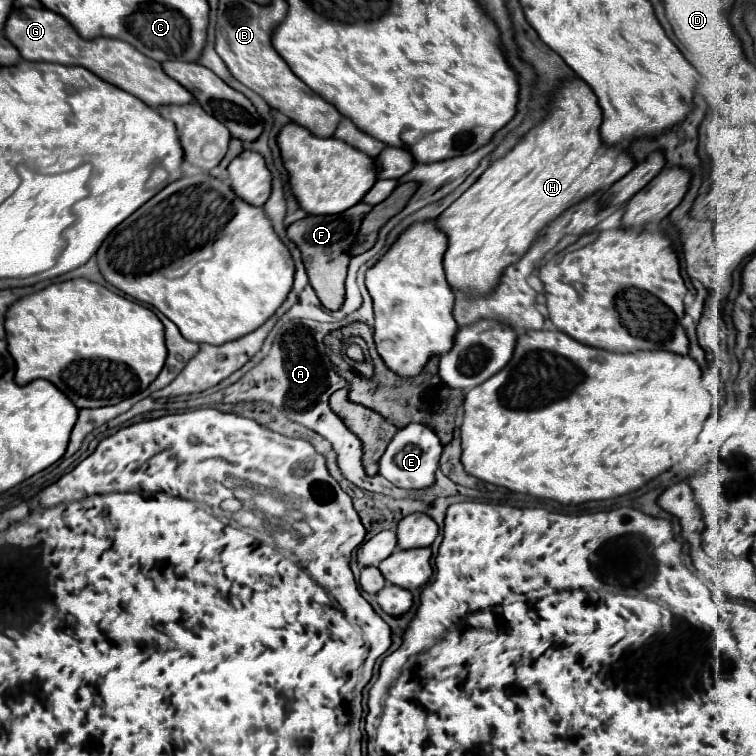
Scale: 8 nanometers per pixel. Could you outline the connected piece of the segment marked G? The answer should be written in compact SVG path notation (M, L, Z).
M32 7L14 9L6 21L4 33L12 41L12 45L16 45L16 49L24 59L86 67L88 71L96 73L104 81L118 85L120 89L136 95L150 107L186 105L194 101L192 93L188 93L178 81L172 81L172 77L164 73L158 61L144 57L142 53L134 51L132 45L120 39L102 39L102 37L82 39L64 17L48 9L32 9Z

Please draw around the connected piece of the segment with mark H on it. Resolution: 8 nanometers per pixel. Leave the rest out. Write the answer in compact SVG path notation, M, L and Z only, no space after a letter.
M580 79L562 83L554 93L554 103L550 105L546 121L526 133L526 137L508 155L492 163L478 183L472 185L436 219L436 227L448 237L444 271L454 291L466 295L490 295L496 289L504 269L520 261L532 243L544 235L544 229L556 217L560 217L560 213L566 213L572 205L578 205L580 201L612 187L614 181L624 177L636 165L634 159L620 147L604 147L598 133L600 123L602 111L592 89Z

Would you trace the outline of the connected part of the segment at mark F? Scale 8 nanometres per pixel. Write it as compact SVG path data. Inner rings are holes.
M360 203L338 215L310 215L288 227L288 237L302 251L310 285L328 311L336 311L344 303L344 279L350 263L348 245L352 245L352 237L356 237L356 229L360 229L360 221L364 221L364 213L368 213L368 209L372 209L368 203Z

